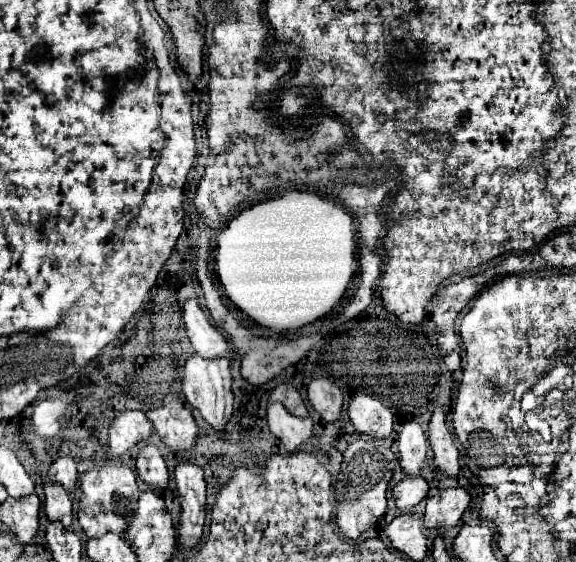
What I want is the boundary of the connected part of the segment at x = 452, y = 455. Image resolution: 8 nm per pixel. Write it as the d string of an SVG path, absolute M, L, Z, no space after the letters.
M438 407L432 415L430 427L428 427L428 441L434 451L434 461L436 465L448 473L450 477L458 475L460 463L458 463L458 447L456 447L456 435L452 433L446 417L446 409Z

